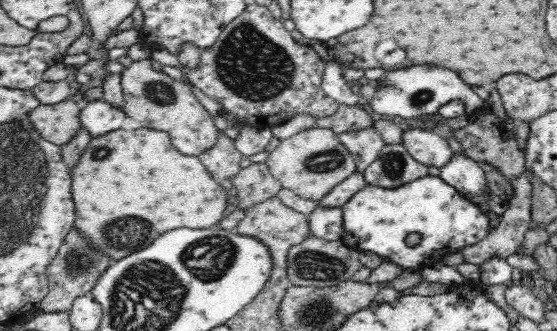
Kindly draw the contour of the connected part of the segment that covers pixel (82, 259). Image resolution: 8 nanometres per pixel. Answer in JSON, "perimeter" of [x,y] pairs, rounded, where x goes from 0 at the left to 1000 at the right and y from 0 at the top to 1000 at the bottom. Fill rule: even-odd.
{"perimeter":[[[129,689],[127,701],[115,716],[111,740],[106,746],[101,776],[93,795],[83,810],[86,834],[86,885],[83,897],[70,915],[68,927],[77,940],[124,940],[131,909],[151,891],[160,891],[165,867],[172,861],[176,837],[187,825],[189,813],[197,804],[197,776],[180,770],[176,755],[162,749],[162,734],[154,734],[136,689]]]}

